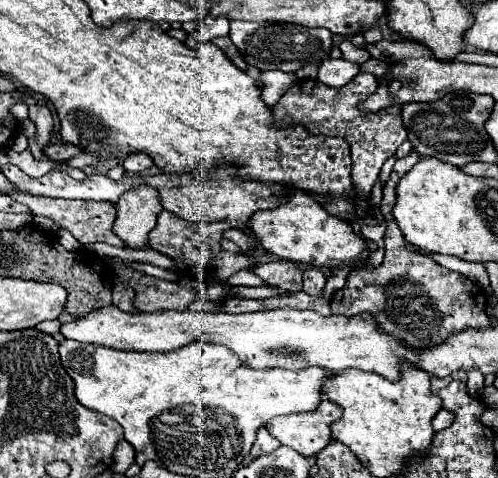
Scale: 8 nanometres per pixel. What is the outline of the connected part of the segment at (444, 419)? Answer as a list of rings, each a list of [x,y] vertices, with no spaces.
[[[442,408],[442,410],[440,410],[436,416],[434,416],[434,420],[432,420],[432,426],[434,426],[434,430],[438,432],[438,430],[444,430],[444,428],[448,428],[452,422],[454,422],[454,414]]]

